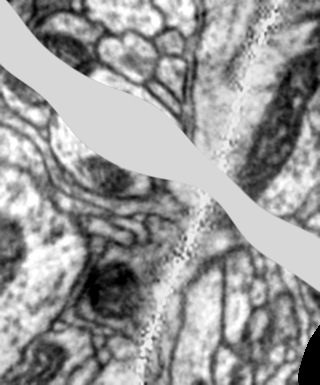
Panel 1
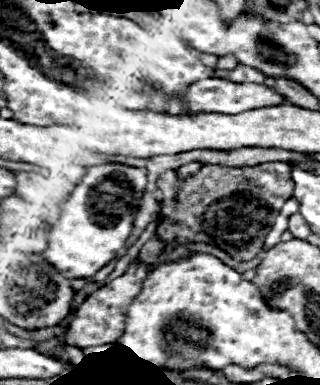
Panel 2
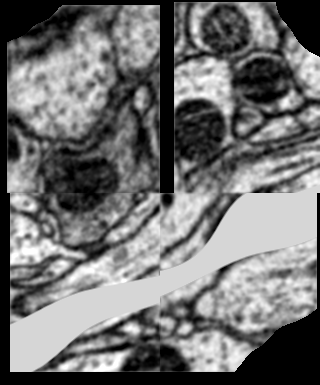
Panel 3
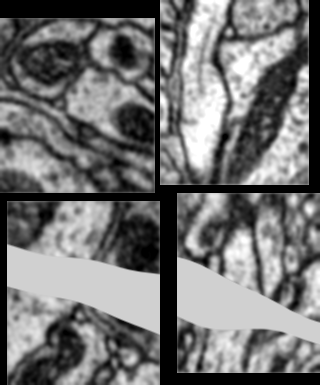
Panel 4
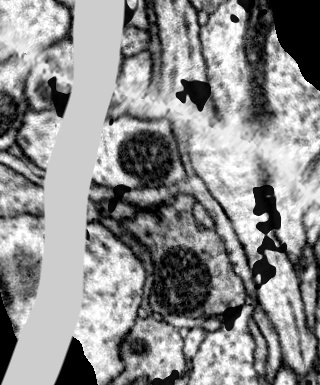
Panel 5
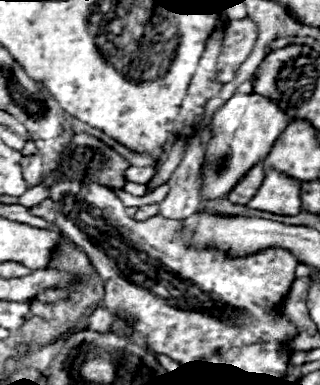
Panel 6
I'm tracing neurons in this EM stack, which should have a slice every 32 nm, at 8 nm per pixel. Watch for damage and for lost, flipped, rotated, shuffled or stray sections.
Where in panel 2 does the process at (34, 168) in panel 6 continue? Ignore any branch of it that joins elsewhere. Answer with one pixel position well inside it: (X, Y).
(298, 225)

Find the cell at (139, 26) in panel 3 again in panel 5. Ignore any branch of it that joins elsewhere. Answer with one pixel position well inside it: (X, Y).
(1, 190)

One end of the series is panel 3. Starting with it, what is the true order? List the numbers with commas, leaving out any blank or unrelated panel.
3, 5, 2, 4, 1, 6

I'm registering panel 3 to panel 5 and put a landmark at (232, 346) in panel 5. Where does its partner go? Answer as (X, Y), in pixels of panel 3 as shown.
(28, 247)

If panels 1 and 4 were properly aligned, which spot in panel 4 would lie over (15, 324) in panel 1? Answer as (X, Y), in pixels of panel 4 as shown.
(43, 308)

